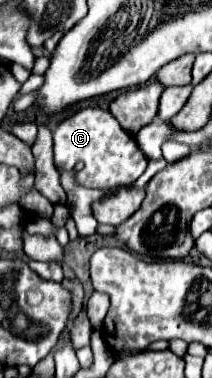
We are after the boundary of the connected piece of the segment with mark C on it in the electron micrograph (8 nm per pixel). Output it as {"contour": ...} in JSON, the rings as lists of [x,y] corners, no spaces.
{"contour":[[[87,107],[76,110],[56,126],[54,166],[58,172],[74,172],[76,182],[84,188],[118,188],[134,184],[146,170],[148,160],[138,150],[134,136],[124,132],[108,110]]]}

